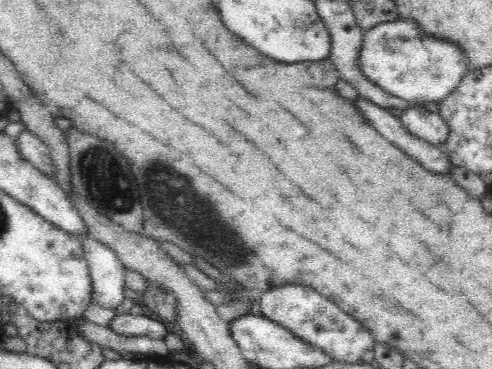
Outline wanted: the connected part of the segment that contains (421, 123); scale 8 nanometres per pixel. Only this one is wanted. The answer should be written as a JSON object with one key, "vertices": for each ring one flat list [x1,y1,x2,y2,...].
{"vertices":[[420,106,406,108,400,121,412,135,434,146,441,147,449,134,448,124,439,112,432,112]]}

